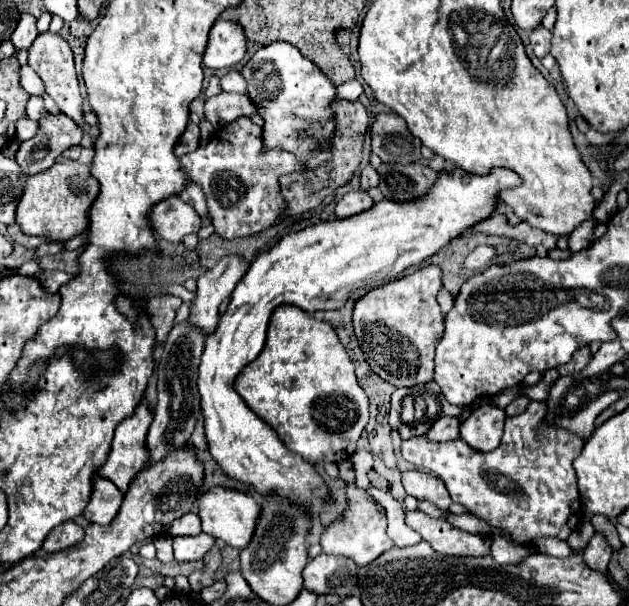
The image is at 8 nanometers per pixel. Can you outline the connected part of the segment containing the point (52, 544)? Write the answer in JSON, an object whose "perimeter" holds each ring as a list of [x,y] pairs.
{"perimeter":[[[66,521],[62,525],[58,525],[44,541],[44,551],[46,553],[54,553],[54,551],[62,551],[68,549],[70,545],[76,545],[78,541],[82,541],[84,537],[84,529],[74,523],[74,521]]]}

